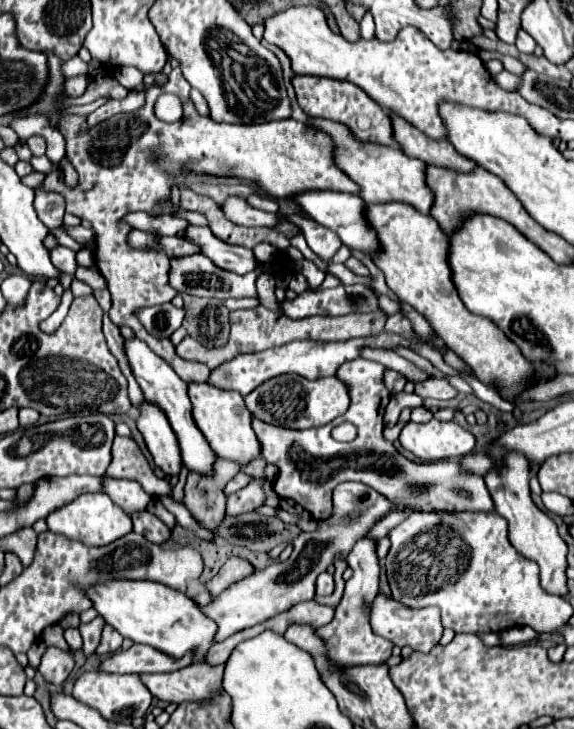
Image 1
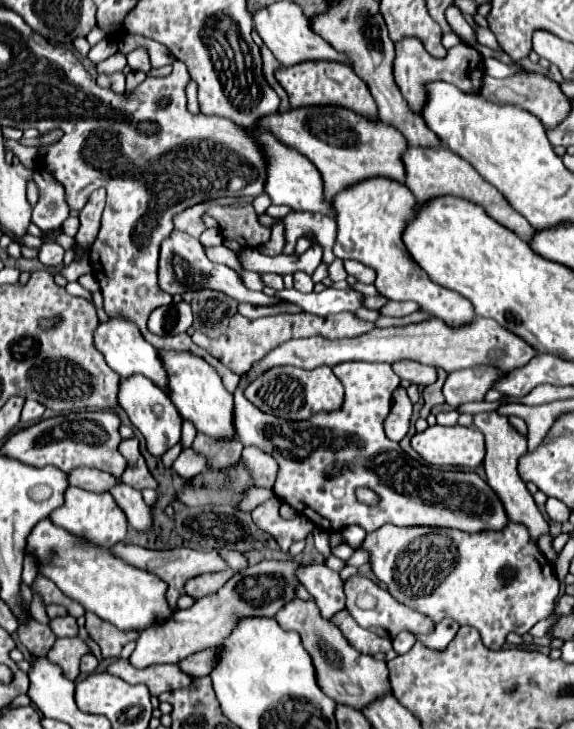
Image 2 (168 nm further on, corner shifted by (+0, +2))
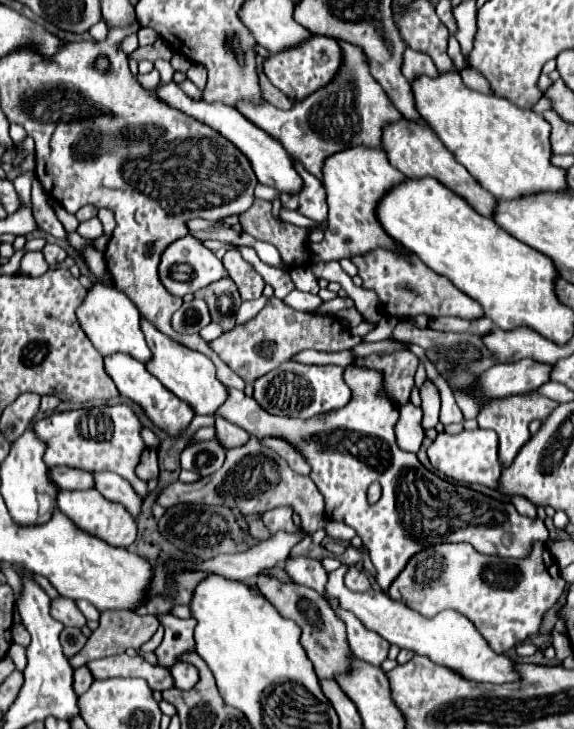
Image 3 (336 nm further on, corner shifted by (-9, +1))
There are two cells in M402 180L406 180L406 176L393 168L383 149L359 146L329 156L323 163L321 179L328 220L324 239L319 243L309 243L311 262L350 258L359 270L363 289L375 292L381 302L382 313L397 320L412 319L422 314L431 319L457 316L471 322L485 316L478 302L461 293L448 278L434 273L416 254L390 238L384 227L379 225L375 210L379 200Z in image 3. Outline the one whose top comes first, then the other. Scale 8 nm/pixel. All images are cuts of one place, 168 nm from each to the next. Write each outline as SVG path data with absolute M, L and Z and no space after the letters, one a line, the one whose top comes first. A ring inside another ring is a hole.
M359 146L329 156L323 163L321 179L328 206L328 220L324 239L319 243L309 243L311 262L340 261L342 258L365 254L377 247L390 247L400 254L409 254L406 247L385 233L384 227L379 225L375 210L387 190L402 180L406 180L406 176L393 168L383 149Z
M377 247L350 259L359 270L358 275L363 281L363 289L377 294L382 305L382 313L387 316L392 316L397 320L412 319L420 314L431 319L440 316L457 316L457 318L469 322L485 316L485 312L478 302L473 301L473 298L467 294L461 293L461 290L448 278L434 273L414 253L400 254L400 252L391 250L390 247Z

